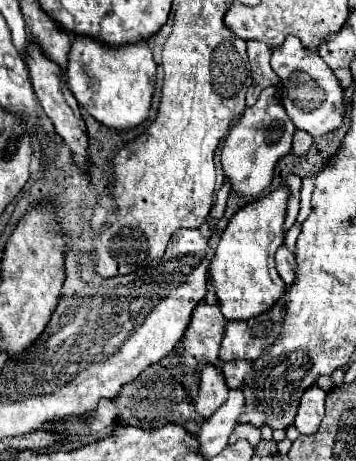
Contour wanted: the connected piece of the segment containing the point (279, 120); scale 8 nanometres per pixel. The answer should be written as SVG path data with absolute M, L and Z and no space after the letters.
M267 87L253 107L247 107L243 117L233 125L225 139L225 147L221 151L221 163L225 175L231 179L233 191L237 195L257 197L263 193L273 181L273 169L277 161L293 151L293 135L295 125L289 119L281 99L277 97L275 87Z

